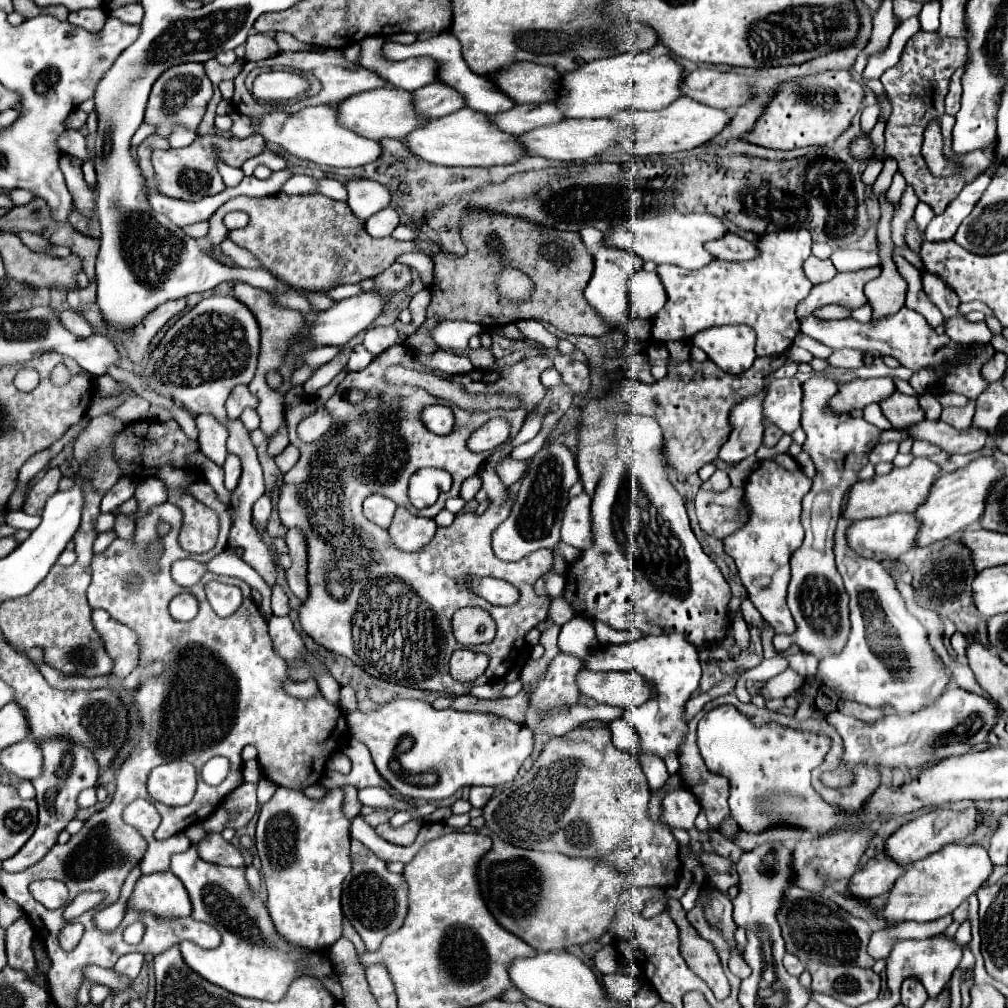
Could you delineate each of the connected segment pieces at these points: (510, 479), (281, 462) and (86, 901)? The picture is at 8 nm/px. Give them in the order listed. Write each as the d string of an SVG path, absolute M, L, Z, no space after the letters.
M508 455L498 462L496 473L498 473L500 481L502 481L506 487L510 487L510 485L514 485L516 481L522 479L522 475L526 473L526 467L525 461L515 460Z
M288 445L280 455L274 457L274 461L276 461L278 469L280 469L282 473L286 473L286 471L290 471L290 469L294 467L294 463L298 461L298 457L300 457L300 451L298 451L294 445Z
M84 891L84 893L78 893L74 897L74 901L64 909L64 919L76 919L80 917L82 913L90 911L90 909L96 909L102 899L106 899L106 895L102 895L102 891Z

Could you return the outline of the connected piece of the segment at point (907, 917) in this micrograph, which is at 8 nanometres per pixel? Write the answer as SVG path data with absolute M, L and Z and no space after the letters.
M946 845L942 851L928 855L906 867L906 873L894 883L884 907L878 911L886 923L918 921L928 923L932 919L952 913L962 901L966 901L986 881L992 871L986 847L980 845Z

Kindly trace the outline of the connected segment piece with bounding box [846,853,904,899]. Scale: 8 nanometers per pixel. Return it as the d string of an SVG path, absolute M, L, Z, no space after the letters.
M878 853L872 857L860 871L852 875L846 891L854 895L854 899L874 899L878 895L888 893L892 883L904 873L904 867L898 867L886 855Z

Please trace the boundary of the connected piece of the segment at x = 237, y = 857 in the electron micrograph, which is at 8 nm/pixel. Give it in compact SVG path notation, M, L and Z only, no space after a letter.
M208 833L198 843L198 853L204 861L228 867L244 867L244 857L238 847L228 843L220 833Z

